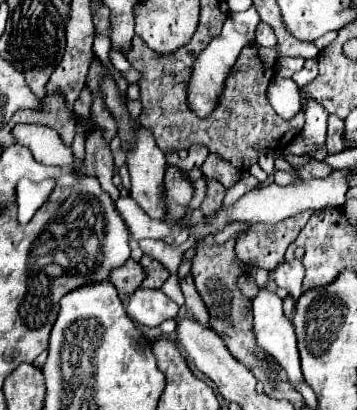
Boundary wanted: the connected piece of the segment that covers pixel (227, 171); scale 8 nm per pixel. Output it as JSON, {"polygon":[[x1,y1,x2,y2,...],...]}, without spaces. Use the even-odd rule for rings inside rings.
{"polygon":[[207,157,207,161,201,165,201,171,205,177,213,177,217,181,221,181,225,185,225,189,229,189,231,185,235,185,241,177,241,171,235,169,233,165,229,165,227,161,223,161,221,157]]}

